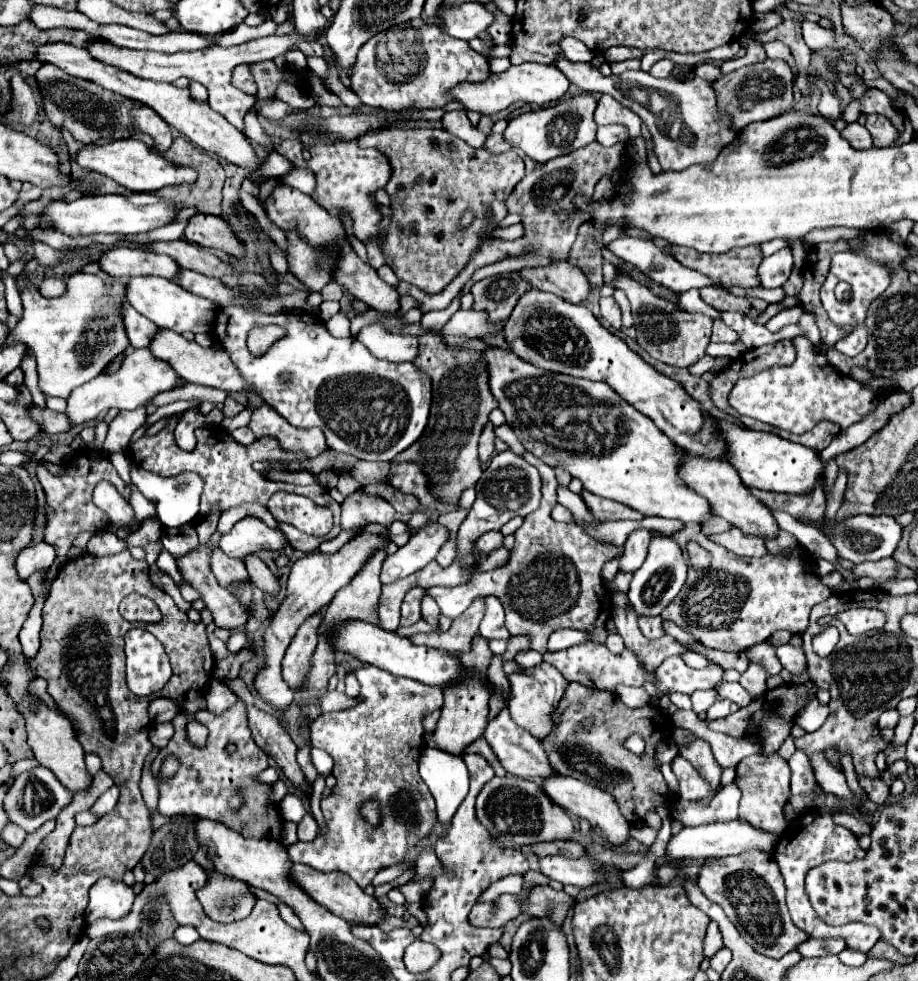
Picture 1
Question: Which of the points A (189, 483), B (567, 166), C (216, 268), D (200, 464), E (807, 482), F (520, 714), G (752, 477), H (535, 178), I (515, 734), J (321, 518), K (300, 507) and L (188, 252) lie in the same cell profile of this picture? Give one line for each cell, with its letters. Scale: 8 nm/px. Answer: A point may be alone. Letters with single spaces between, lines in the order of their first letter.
A
B H
C L
D
E G
F
I
J K

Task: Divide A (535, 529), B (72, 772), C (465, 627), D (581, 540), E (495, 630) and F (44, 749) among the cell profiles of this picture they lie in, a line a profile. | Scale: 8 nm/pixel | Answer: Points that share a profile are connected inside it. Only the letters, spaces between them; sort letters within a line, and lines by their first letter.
A D
B F
C
E

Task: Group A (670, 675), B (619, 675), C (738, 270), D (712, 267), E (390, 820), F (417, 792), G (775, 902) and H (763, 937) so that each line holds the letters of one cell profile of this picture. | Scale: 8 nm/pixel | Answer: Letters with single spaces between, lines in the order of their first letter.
A
B
C D
E F
G H

